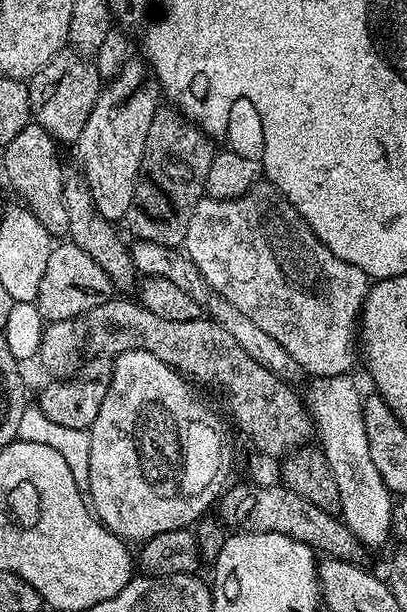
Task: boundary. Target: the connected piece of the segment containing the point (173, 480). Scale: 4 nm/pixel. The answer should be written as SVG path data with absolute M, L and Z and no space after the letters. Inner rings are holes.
M130 351L130 352L129 352L129 353L121 353L121 354L120 354L120 355L116 355L116 356L114 356L114 359L113 359L113 363L115 363L115 372L113 372L113 373L111 373L111 372L110 372L110 375L109 375L109 378L110 378L110 381L111 381L111 384L110 384L110 385L109 385L109 389L108 389L108 390L107 390L107 392L106 392L106 393L105 393L105 401L103 401L103 402L102 402L102 403L101 403L101 410L100 410L100 412L98 412L98 413L97 413L97 421L95 421L95 422L94 422L94 423L93 423L93 425L92 425L92 426L91 426L91 428L89 428L89 430L90 430L90 432L91 432L91 444L90 444L90 445L89 445L89 481L88 481L88 482L87 482L87 485L86 485L86 488L85 488L85 491L86 491L86 494L87 494L87 495L88 495L88 496L89 496L89 506L90 506L90 508L91 508L91 510L92 510L92 512L93 512L93 514L94 514L94 516L95 516L95 518L96 518L96 519L98 519L98 520L99 520L99 522L100 522L100 523L104 523L104 525L105 525L105 526L106 526L106 527L107 527L107 528L108 528L108 529L109 529L109 530L111 530L111 531L112 531L112 532L113 532L113 533L114 533L114 535L117 535L117 536L119 536L119 538L120 538L120 539L122 539L122 540L124 540L124 541L126 541L126 542L127 542L127 543L128 543L128 544L131 544L131 545L142 545L142 544L144 544L144 543L146 543L146 542L147 542L147 540L149 540L149 539L152 539L152 538L153 538L153 537L157 537L157 533L169 533L169 532L170 532L170 531L182 531L182 530L184 530L184 529L187 529L187 528L190 528L190 527L191 527L191 526L192 526L192 525L195 525L195 524L198 524L198 523L199 523L199 522L200 522L200 520L202 520L202 519L203 519L203 518L204 518L204 516L206 516L206 515L207 515L207 514L208 514L208 512L207 512L207 511L206 511L206 510L205 510L205 497L203 497L203 491L205 491L205 487L207 487L207 485L211 485L211 483L209 483L209 481L213 481L213 477L215 477L215 473L217 473L217 469L219 469L219 467L217 467L217 465L219 465L219 447L221 447L221 445L219 445L219 442L220 442L220 441L217 441L217 437L215 437L215 435L213 435L213 433L211 433L211 435L209 435L209 433L207 433L207 429L209 429L209 425L207 425L207 423L203 423L203 421L201 421L201 423L199 423L199 421L195 421L195 425L191 425L191 431L187 431L187 429L189 429L189 427L187 427L187 425L171 425L171 423L157 423L157 421L153 421L153 419L155 419L155 417L153 417L153 415L161 415L161 411L159 411L159 413L155 413L155 411L153 411L153 409L155 409L155 407L157 407L157 403L161 403L161 401L163 401L163 397L161 397L161 395L163 395L163 393L165 393L165 389L167 389L167 391L169 391L169 389L173 389L173 391L175 391L175 378L177 378L177 376L179 376L179 372L177 372L177 371L175 371L175 370L174 370L174 369L173 369L173 368L172 368L172 367L170 367L170 366L169 366L169 365L165 365L165 361L161 361L161 360L160 360L160 359L158 359L158 358L157 358L157 357L153 357L153 353L145 353L145 352L144 352L144 351ZM175 431L177 431L177 433L179 433L179 447L181 447L181 455L183 455L183 457L179 457L179 467L177 467L177 459L169 459L169 457L173 457L173 451L171 451L171 449L175 449L175 447L169 447L169 445L175 445L175 443L177 443L177 433L175 433Z

